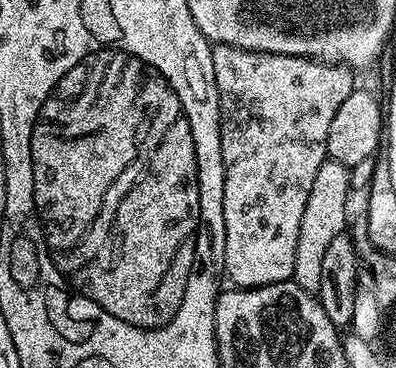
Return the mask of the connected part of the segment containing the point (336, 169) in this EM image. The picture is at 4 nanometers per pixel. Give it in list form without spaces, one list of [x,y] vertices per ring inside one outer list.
[[[324,160],[318,170],[318,176],[314,178],[316,183],[310,186],[310,198],[306,198],[306,214],[302,214],[302,230],[298,230],[298,250],[294,258],[294,274],[292,280],[298,286],[302,286],[310,293],[316,294],[321,281],[322,258],[329,249],[330,242],[343,233],[346,228],[346,194],[350,190],[350,169],[337,160]]]

